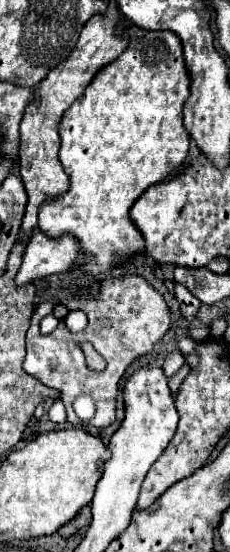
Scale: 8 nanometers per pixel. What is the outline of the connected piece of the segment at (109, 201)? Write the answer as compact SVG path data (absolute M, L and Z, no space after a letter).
M164 30L164 32L154 32L154 38L150 40L150 46L128 46L114 62L110 62L108 66L104 66L102 70L98 70L98 74L92 78L92 82L86 86L84 94L66 110L64 118L62 118L62 148L60 148L60 162L66 170L66 174L70 176L70 188L64 196L56 198L56 200L48 200L46 204L42 204L40 208L40 230L46 232L48 236L60 236L64 232L70 232L74 234L80 242L82 242L82 248L88 252L88 258L86 262L78 268L80 272L88 272L88 274L96 274L96 276L102 276L102 274L108 274L116 264L122 264L126 258L130 258L132 254L136 252L142 252L142 236L138 232L138 228L130 222L130 216L128 216L128 210L130 206L140 198L140 194L150 186L150 184L158 184L162 182L166 176L170 176L172 172L172 166L176 164L182 164L184 158L188 156L188 142L190 142L190 136L188 136L188 130L184 128L182 124L182 106L184 102L188 100L190 96L190 72L186 68L186 60L184 60L184 50L182 50L182 40L170 32L170 30Z

